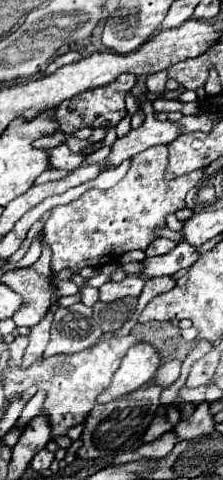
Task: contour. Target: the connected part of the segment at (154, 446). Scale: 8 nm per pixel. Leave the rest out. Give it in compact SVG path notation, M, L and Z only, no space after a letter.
M166 432L162 438L158 438L150 444L142 444L134 452L126 452L124 456L116 456L116 460L112 460L110 464L124 464L124 462L132 462L132 460L142 460L142 458L158 460L158 458L164 458L166 454L170 454L178 442L180 442L180 438L174 432Z

